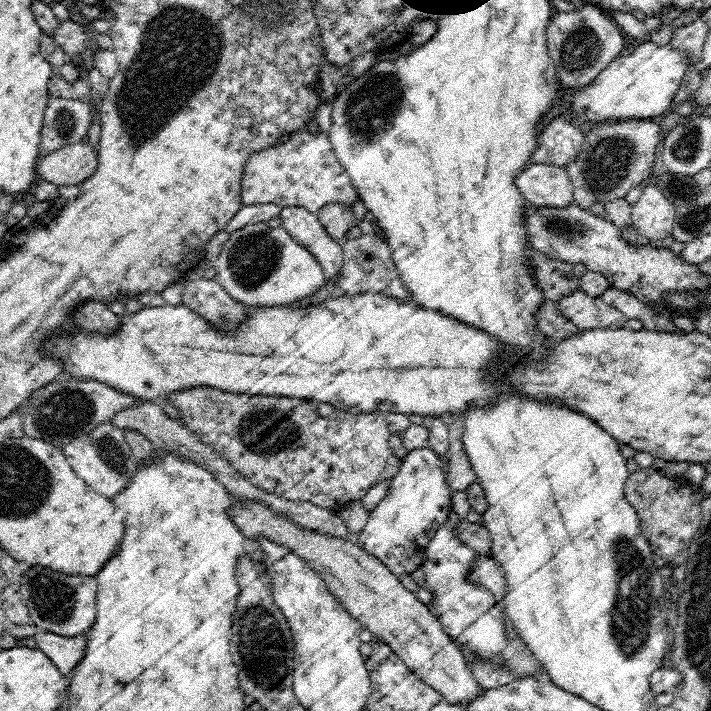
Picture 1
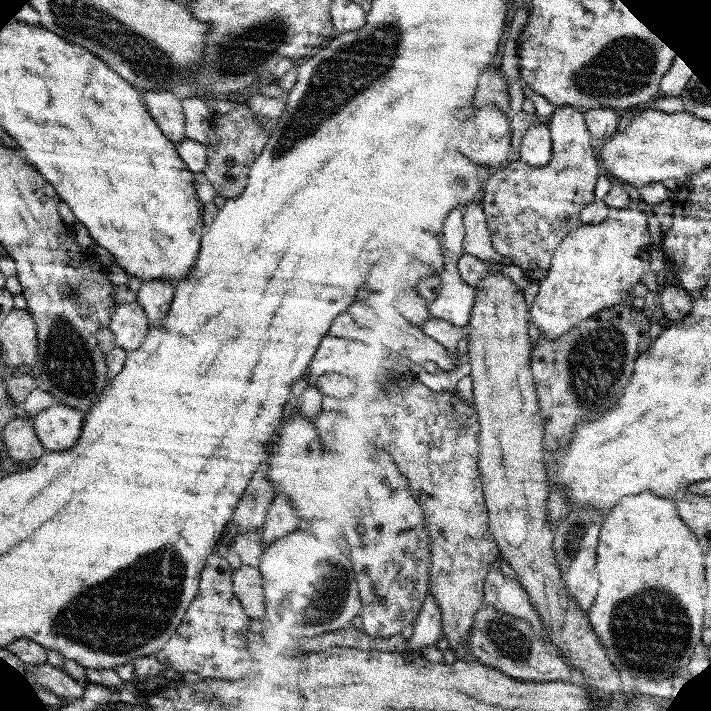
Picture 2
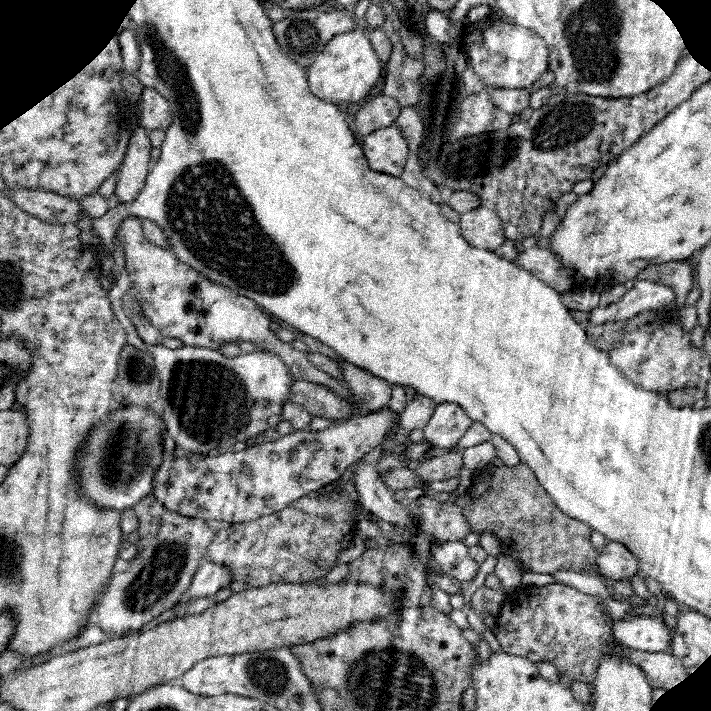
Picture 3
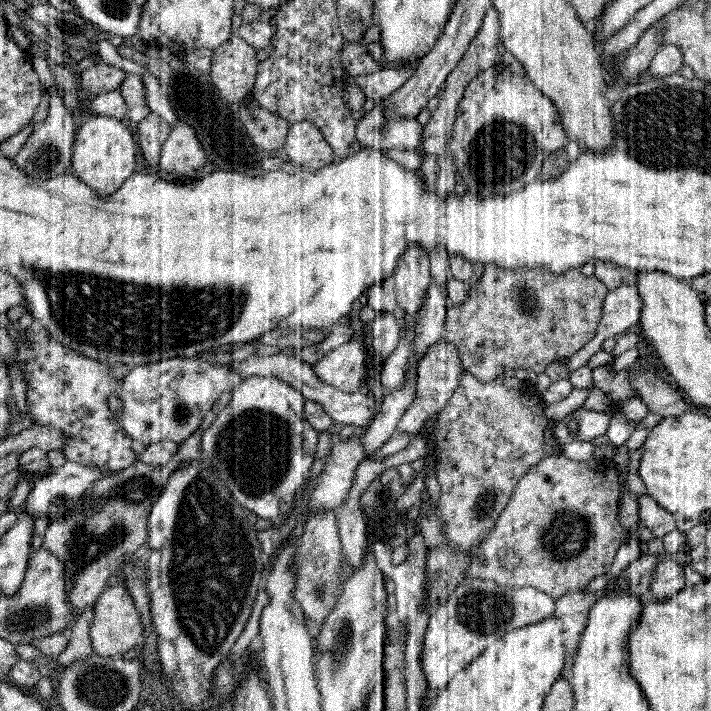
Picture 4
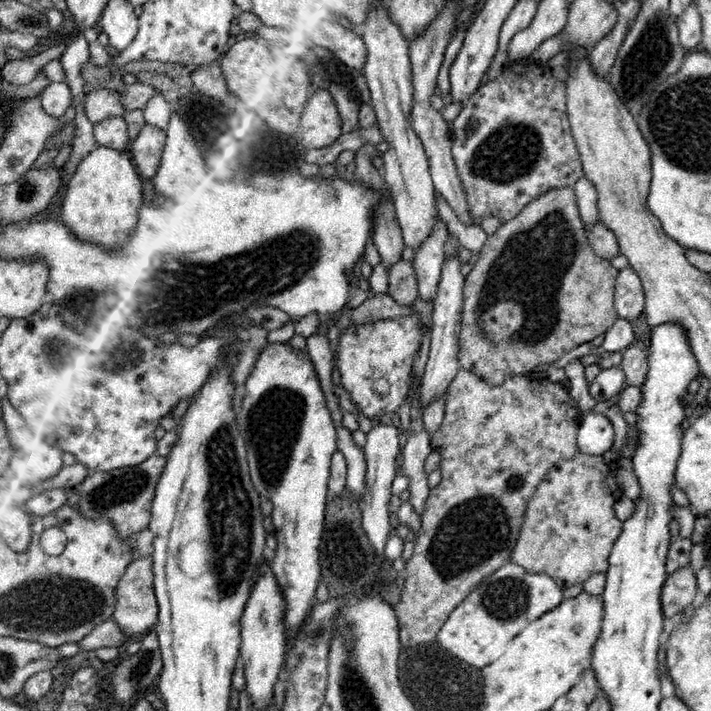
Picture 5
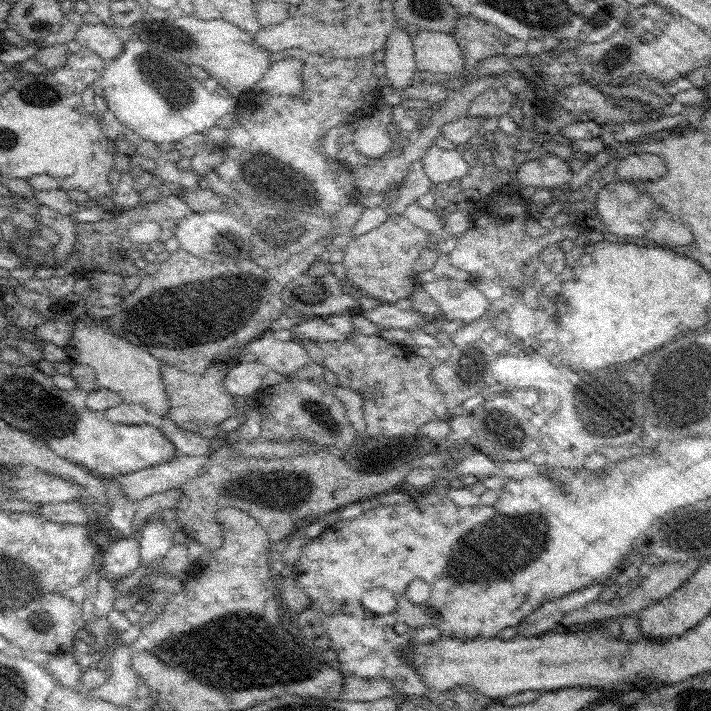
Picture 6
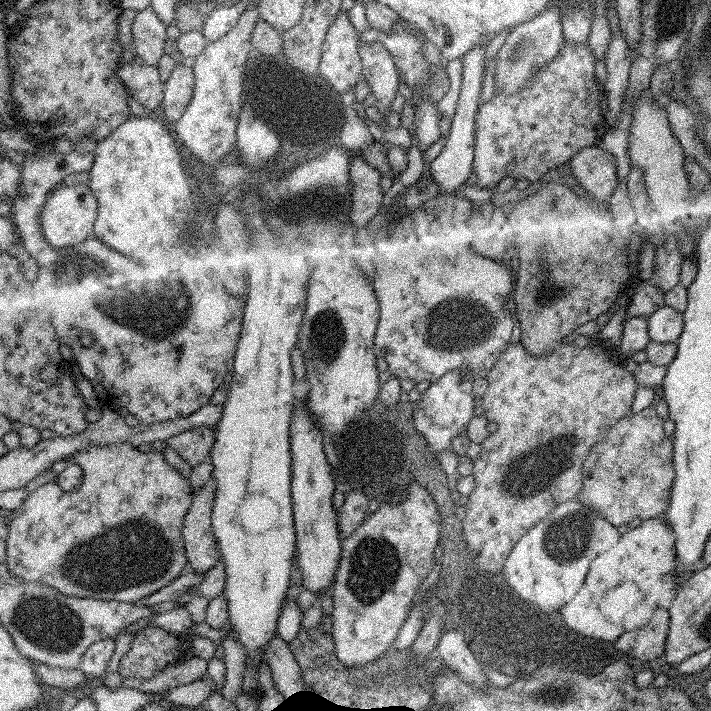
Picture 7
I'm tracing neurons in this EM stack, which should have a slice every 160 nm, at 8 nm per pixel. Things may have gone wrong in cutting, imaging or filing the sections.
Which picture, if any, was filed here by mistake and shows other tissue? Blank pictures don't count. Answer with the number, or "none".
6

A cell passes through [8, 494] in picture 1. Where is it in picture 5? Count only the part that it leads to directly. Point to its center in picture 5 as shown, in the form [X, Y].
[548, 659]

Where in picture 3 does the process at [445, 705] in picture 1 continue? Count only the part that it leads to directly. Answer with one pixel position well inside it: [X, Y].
[638, 633]

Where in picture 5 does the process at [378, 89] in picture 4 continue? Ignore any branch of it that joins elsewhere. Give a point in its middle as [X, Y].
[349, 47]

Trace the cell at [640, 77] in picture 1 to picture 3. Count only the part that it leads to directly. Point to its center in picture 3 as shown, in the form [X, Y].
[347, 69]

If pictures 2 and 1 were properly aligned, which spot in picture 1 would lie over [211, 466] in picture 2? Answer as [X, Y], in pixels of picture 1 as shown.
[431, 284]

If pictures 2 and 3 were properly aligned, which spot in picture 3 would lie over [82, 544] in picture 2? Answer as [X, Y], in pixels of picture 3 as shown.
[259, 171]

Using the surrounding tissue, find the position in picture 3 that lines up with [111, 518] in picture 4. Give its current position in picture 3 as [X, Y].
[89, 361]

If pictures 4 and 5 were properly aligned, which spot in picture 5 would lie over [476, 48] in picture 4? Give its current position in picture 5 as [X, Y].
[482, 38]

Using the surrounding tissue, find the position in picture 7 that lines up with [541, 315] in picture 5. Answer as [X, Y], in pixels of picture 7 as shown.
[584, 258]

